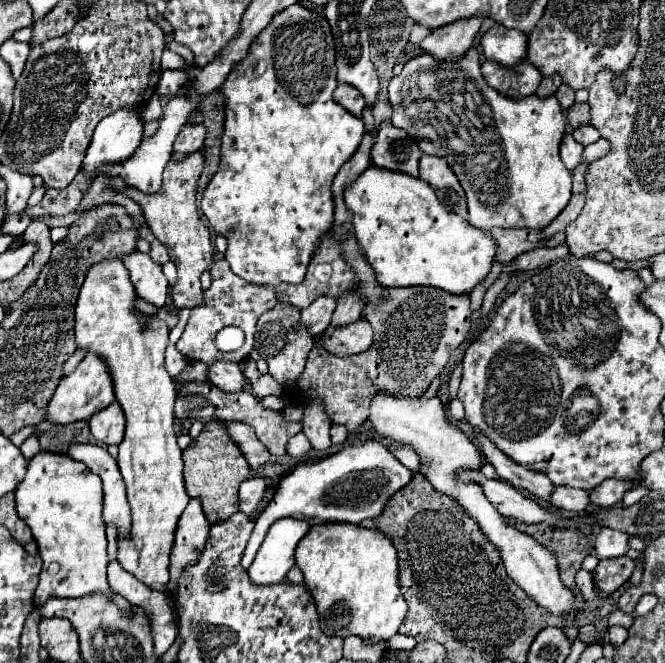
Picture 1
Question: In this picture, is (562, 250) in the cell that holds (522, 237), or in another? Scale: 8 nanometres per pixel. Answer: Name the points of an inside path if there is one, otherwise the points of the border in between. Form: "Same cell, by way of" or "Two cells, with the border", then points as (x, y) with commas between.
Two cells, with the border (508, 264), (509, 261), (512, 261), (516, 256), (535, 250), (536, 248), (541, 248), (542, 246), (556, 247), (560, 246), (560, 244), (566, 243)

